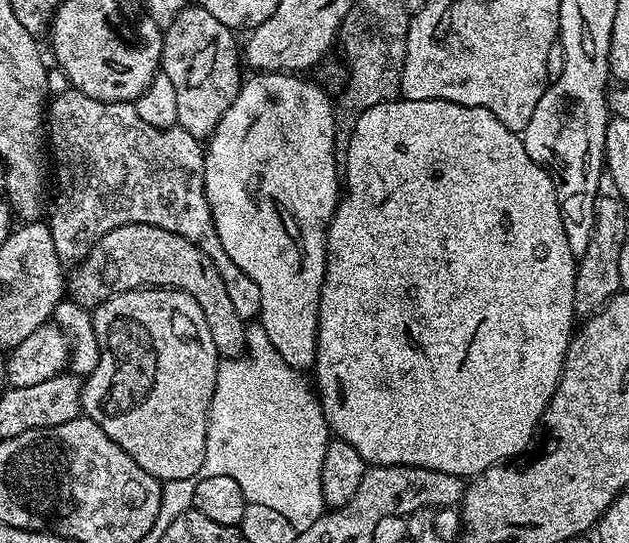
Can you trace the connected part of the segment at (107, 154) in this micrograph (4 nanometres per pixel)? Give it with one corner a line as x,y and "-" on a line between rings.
70,88
48,103
47,146
55,167
55,193
47,214
47,225
62,264
85,261
91,247
104,234
123,224
138,222
151,224
155,228
167,228
167,232
175,232
191,240
203,248
207,256
211,256
215,268
219,268
219,276
223,276
223,284
227,284
227,296
231,296
231,304
235,304
235,312
239,312
241,318
253,320
260,315
261,297
255,280
251,280
251,276
247,276
247,272
243,272
243,268
239,268
231,256
223,252
223,244
219,244
219,236
215,232
205,195
205,146
202,139
191,136
191,132
178,125
166,130
151,128
151,124
140,118
133,102
95,100

